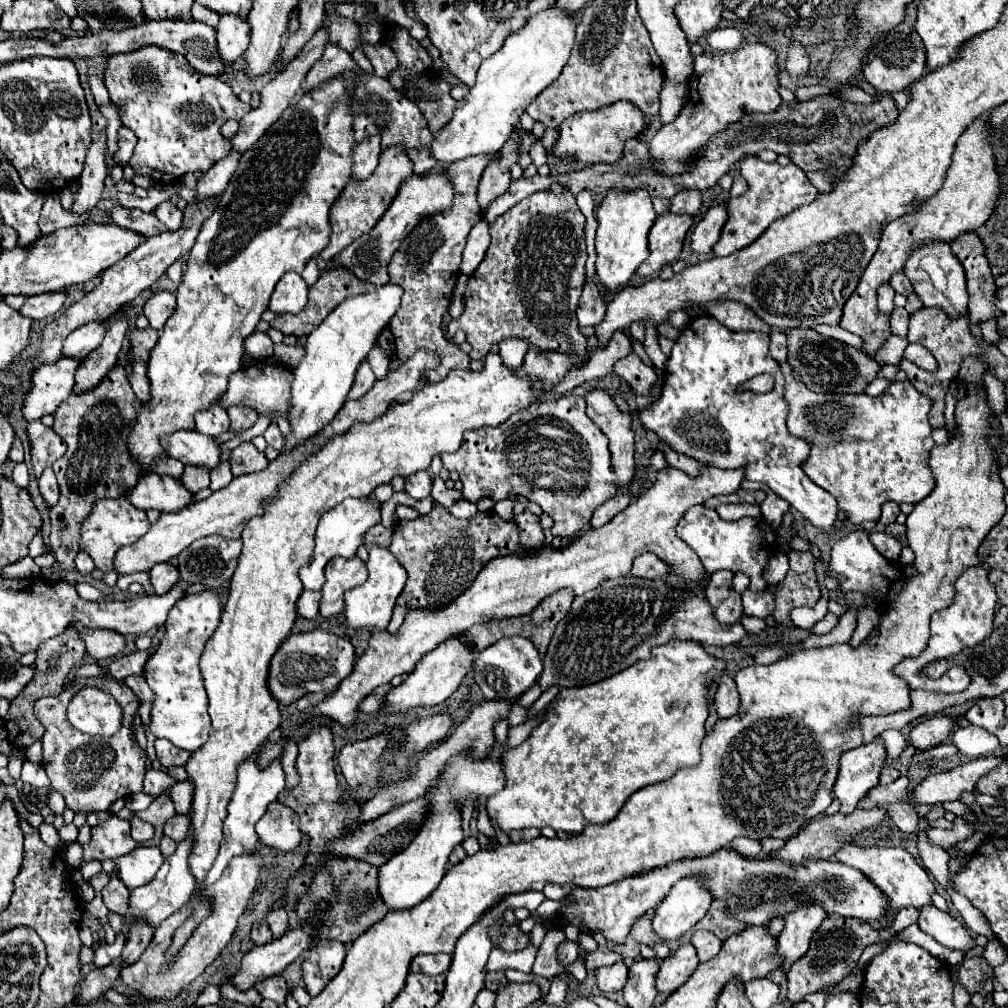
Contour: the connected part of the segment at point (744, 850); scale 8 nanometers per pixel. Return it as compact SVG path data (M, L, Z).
M738 837L738 839L732 843L732 849L736 849L738 853L742 853L744 857L750 857L750 859L760 857L760 853L762 853L762 849L760 849L760 841L744 839L744 837Z

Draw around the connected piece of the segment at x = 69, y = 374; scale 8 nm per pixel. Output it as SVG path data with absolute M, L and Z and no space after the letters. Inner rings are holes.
M60 357L54 363L44 363L34 371L32 389L26 393L22 413L26 421L52 415L58 405L72 393L74 373L82 361Z

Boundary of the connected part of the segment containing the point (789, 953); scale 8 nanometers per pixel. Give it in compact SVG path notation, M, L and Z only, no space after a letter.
M810 905L802 907L796 913L790 913L784 921L784 929L778 937L778 953L782 955L782 965L780 969L788 973L794 961L798 961L806 951L812 933L816 927L824 921L826 911L820 905Z

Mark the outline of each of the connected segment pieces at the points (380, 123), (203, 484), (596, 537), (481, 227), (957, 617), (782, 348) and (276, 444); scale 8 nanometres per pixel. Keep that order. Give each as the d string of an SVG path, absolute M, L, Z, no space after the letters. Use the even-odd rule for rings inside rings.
M328 43L326 51L322 53L322 59L318 59L318 63L314 63L314 67L308 71L306 75L306 83L302 85L302 89L310 91L320 87L326 81L332 81L334 77L344 79L346 87L354 89L354 95L350 99L350 111L352 111L352 131L354 131L354 139L356 143L360 143L362 139L368 139L372 135L380 135L380 145L382 149L390 147L390 145L402 145L406 149L420 149L420 147L428 147L432 143L432 133L428 129L426 119L422 119L420 109L416 107L416 103L410 103L410 99L406 99L402 93L398 93L388 79L382 79L378 75L366 75L356 61L338 45Z
M188 465L184 469L184 475L182 475L182 483L184 487L188 487L192 493L198 493L200 489L208 488L210 485L210 473L202 467L194 467L194 465Z
M670 467L666 471L658 471L656 481L624 511L620 511L608 525L600 529L588 529L586 533L574 537L566 547L542 547L540 551L534 551L530 555L510 553L492 559L454 603L438 609L408 611L396 635L388 631L378 631L376 643L368 643L368 649L356 659L354 671L338 685L338 689L328 699L314 707L312 717L328 717L344 727L352 727L356 723L358 705L366 695L370 695L376 687L390 683L392 677L400 673L412 673L418 659L426 651L432 651L448 635L466 631L478 623L528 615L544 597L566 587L572 589L576 595L584 595L586 591L600 587L608 579L626 577L634 557L646 551L656 553L666 565L672 565L688 585L698 587L700 583L706 583L708 573L704 571L698 555L686 543L682 543L682 539L678 539L674 529L686 509L706 503L710 497L738 491L742 477L742 469L722 471L716 467L702 467L702 475L698 479L692 479L682 471Z
M478 221L478 225L470 231L470 237L466 241L466 251L462 255L462 267L460 271L464 275L472 275L480 259L484 259L486 251L490 245L490 233L488 233L488 223Z
M970 567L962 575L962 579L956 581L954 603L948 609L936 611L932 615L932 623L930 623L932 637L928 641L928 647L922 651L920 657L902 661L898 665L898 673L908 681L910 687L924 687L924 689L930 689L930 691L942 691L942 693L960 693L960 691L964 691L970 685L970 675L962 667L948 669L940 679L932 679L932 677L922 675L922 669L932 661L938 661L938 659L960 653L966 647L966 643L982 643L992 631L992 619L994 619L996 603L998 603L998 597L996 597L996 591L994 591L992 583L988 581L986 569L984 567Z
M774 331L770 335L770 353L778 363L786 363L788 359L788 343L784 331Z
M270 423L268 425L268 429L264 431L264 439L266 439L266 443L268 445L272 445L274 449L282 449L282 433L280 433L280 429L276 427L276 423Z

